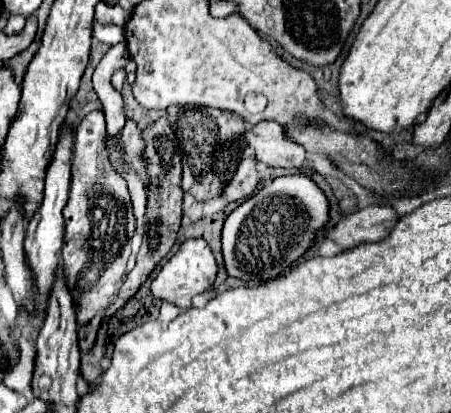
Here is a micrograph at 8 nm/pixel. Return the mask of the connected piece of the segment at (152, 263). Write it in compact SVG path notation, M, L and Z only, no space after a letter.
M159 118L157 122L149 124L143 130L143 140L145 140L145 152L143 152L143 162L147 166L147 176L149 176L149 190L147 190L147 212L145 212L145 240L139 248L137 254L137 264L135 268L129 272L127 280L123 282L115 302L107 308L107 314L103 318L101 330L97 334L97 342L95 346L89 350L87 356L81 356L81 376L89 382L89 384L97 384L101 378L101 366L99 360L105 354L105 338L107 338L107 322L109 318L121 310L129 298L133 298L137 294L137 290L141 288L141 284L149 278L149 274L155 270L155 266L169 254L169 250L173 248L175 240L177 240L177 230L181 226L181 202L183 202L183 190L181 190L181 154L179 154L179 146L175 140L175 134L169 126L167 118Z

